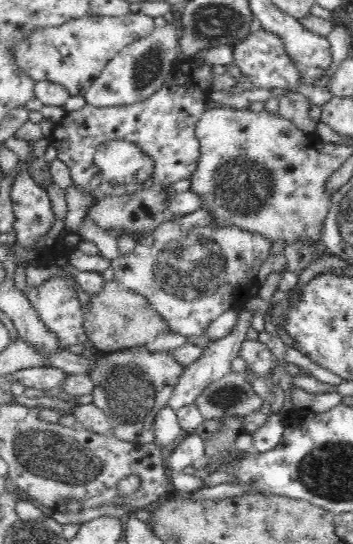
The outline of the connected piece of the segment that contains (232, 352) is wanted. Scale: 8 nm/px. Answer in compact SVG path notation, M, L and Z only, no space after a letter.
M244 307L240 308L236 326L234 326L234 330L232 330L231 334L210 342L209 346L204 350L204 353L202 353L202 356L200 356L194 364L190 364L190 366L184 368L184 372L182 372L182 376L180 376L180 380L178 380L176 388L174 388L174 392L172 392L172 398L168 400L168 406L172 408L172 410L176 411L178 408L184 408L184 406L194 404L196 398L198 398L198 394L202 394L208 384L220 380L224 374L228 374L228 372L231 371L230 366L232 366L232 360L240 357L242 344L248 339L246 333L251 325L250 316L250 311L247 311Z

